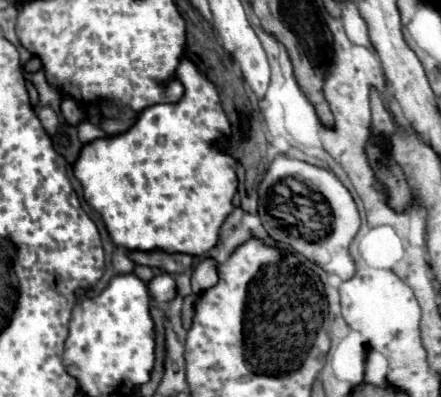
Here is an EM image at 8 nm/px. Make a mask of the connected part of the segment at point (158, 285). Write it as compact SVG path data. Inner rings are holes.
M158 273L152 281L150 281L150 293L156 301L172 301L176 297L176 285L172 275L168 273Z

